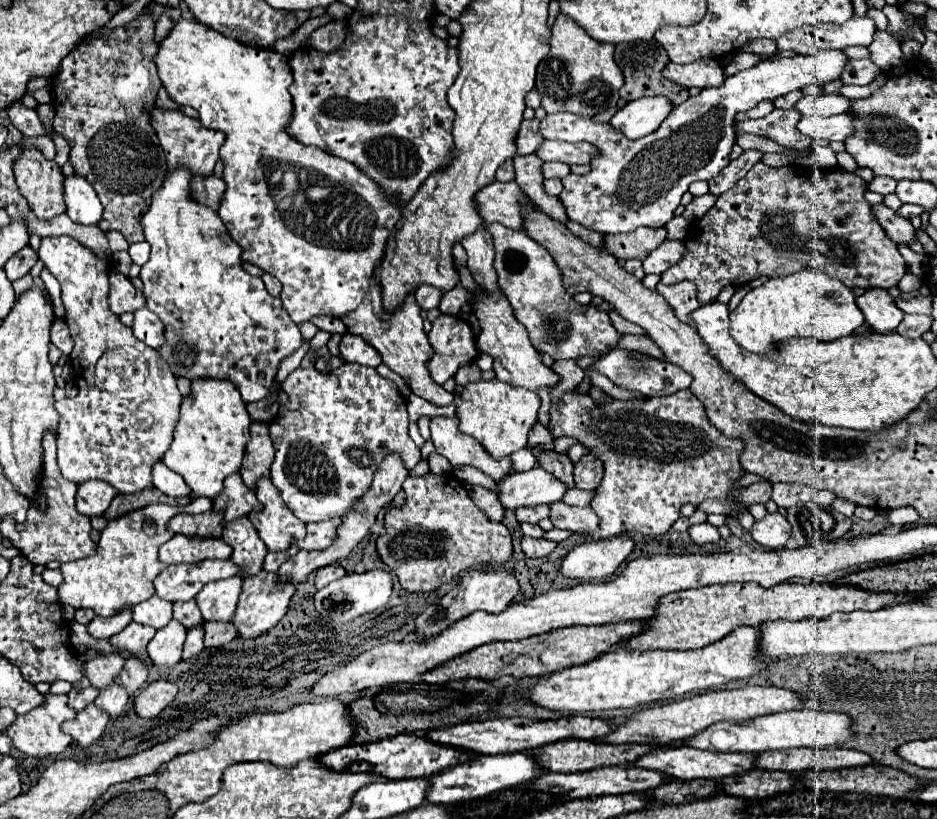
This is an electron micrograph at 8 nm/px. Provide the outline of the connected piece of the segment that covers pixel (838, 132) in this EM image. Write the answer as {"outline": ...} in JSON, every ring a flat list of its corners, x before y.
{"outline":[[846,112,828,118,802,118,796,128,812,140,846,140,852,132,852,114]]}

